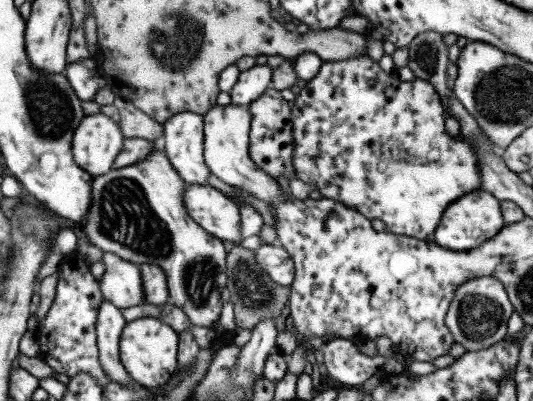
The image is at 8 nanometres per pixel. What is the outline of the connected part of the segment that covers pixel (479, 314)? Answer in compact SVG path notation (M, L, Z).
M482 275L464 281L455 290L444 322L455 342L462 344L467 351L476 351L488 348L506 337L508 320L513 311L512 303L500 279Z

